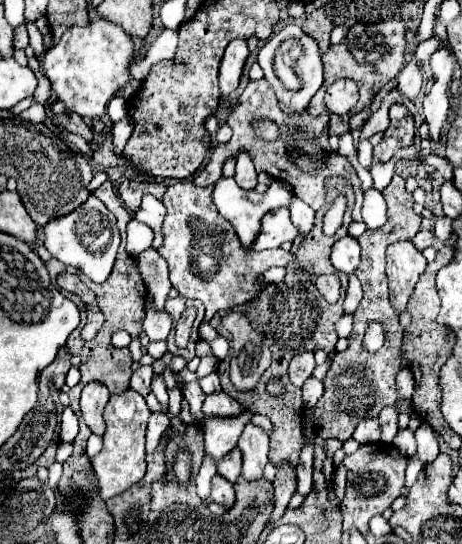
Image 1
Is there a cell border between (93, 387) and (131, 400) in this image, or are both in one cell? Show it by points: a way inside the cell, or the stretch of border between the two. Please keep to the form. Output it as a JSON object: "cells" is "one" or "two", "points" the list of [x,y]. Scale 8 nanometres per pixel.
{"cells":"two","points":[[103,437],[106,431],[103,413],[104,408],[108,403],[108,400],[111,398],[111,395]]}

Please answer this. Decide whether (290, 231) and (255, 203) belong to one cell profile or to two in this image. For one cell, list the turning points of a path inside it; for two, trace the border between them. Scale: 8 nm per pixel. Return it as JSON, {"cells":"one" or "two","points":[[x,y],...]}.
{"cells":"two","points":[[253,251],[255,239],[259,236],[259,231],[261,231],[262,218],[270,210],[281,207],[288,207]]}

